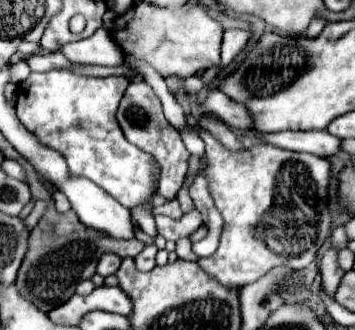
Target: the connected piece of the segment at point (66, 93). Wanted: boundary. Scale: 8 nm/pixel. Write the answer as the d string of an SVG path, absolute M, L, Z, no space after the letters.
M48 71L48 73L30 73L26 81L18 85L18 101L16 101L16 115L22 121L22 125L32 131L38 141L58 153L68 163L70 175L74 177L86 177L94 181L98 187L102 187L106 193L110 193L118 203L132 209L138 203L142 203L150 195L152 187L152 163L154 157L140 151L132 143L126 141L118 121L116 121L116 109L118 103L128 87L126 77L80 77L72 71Z

